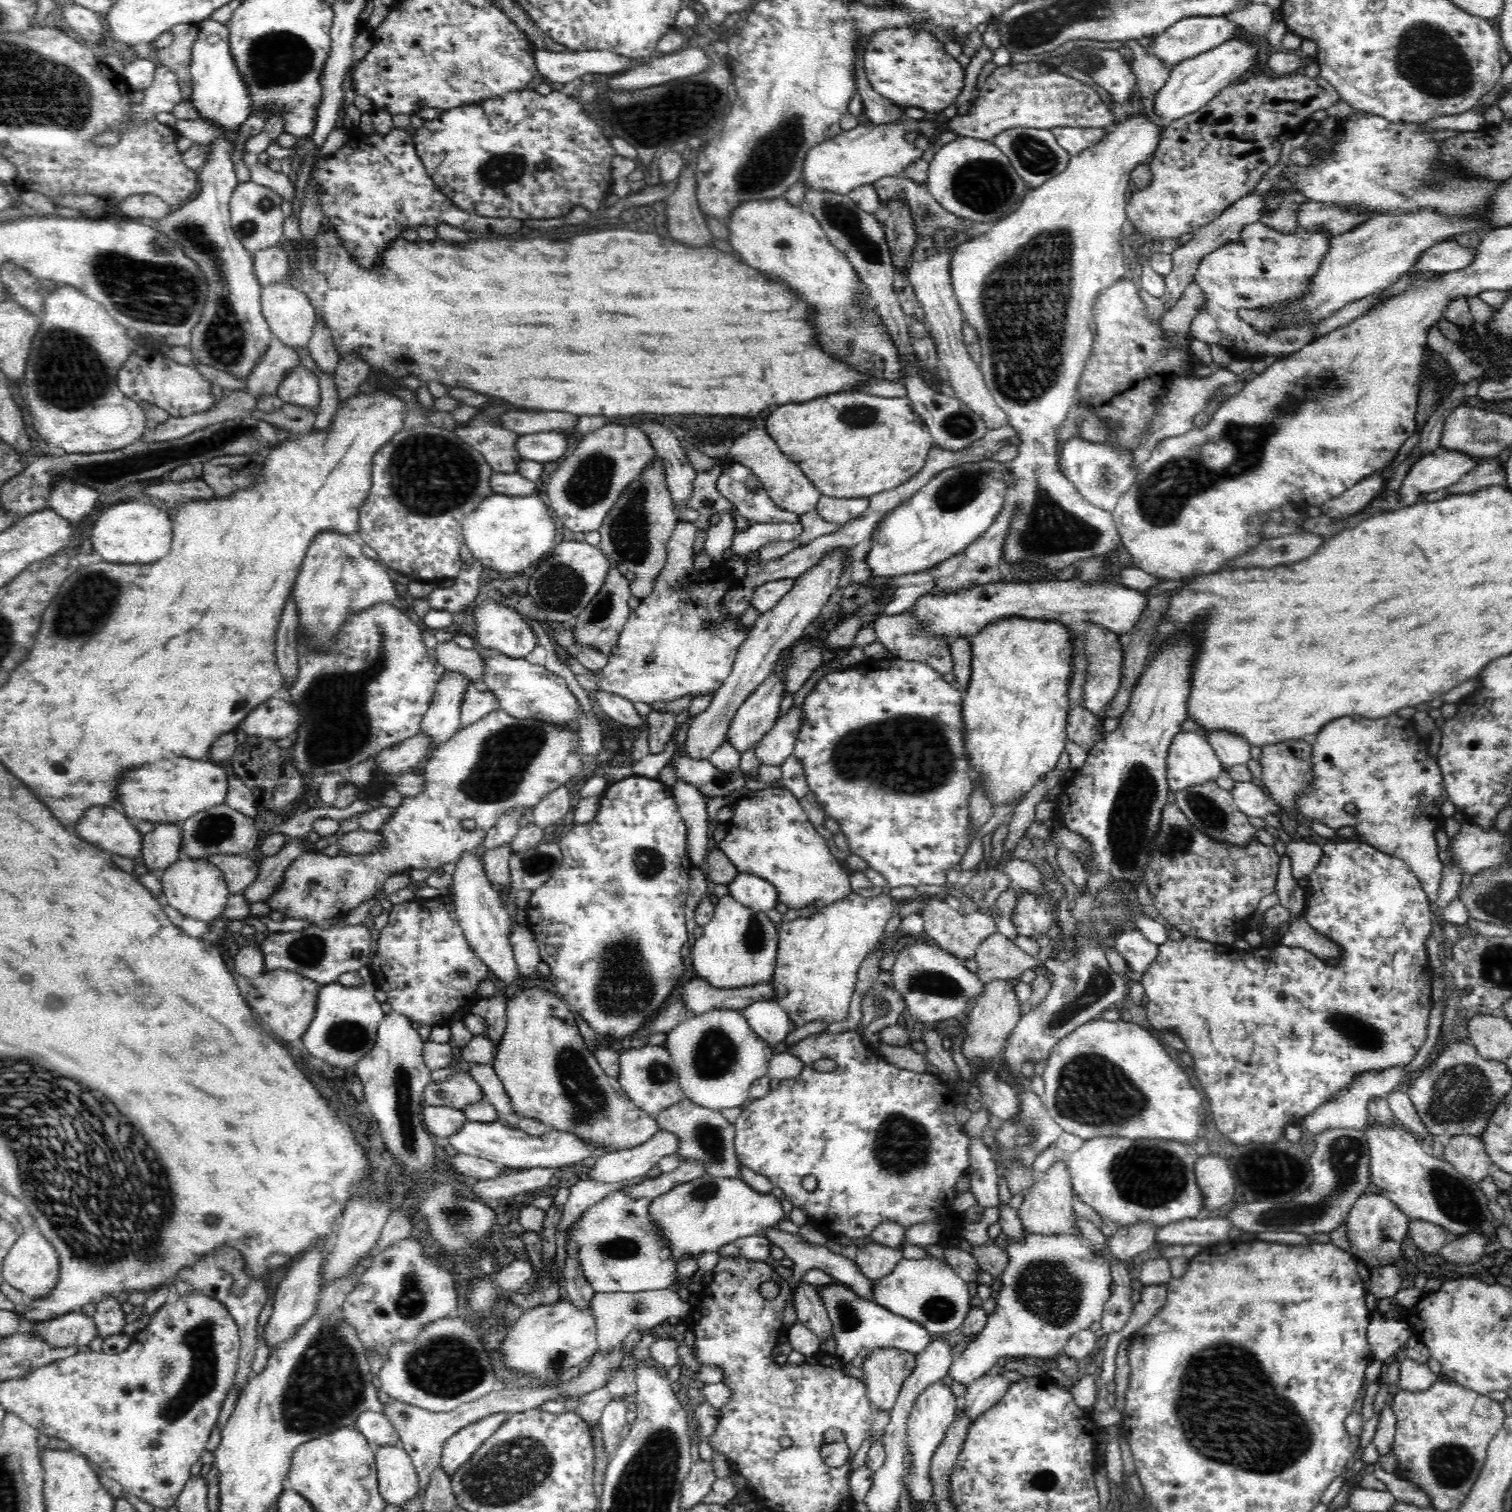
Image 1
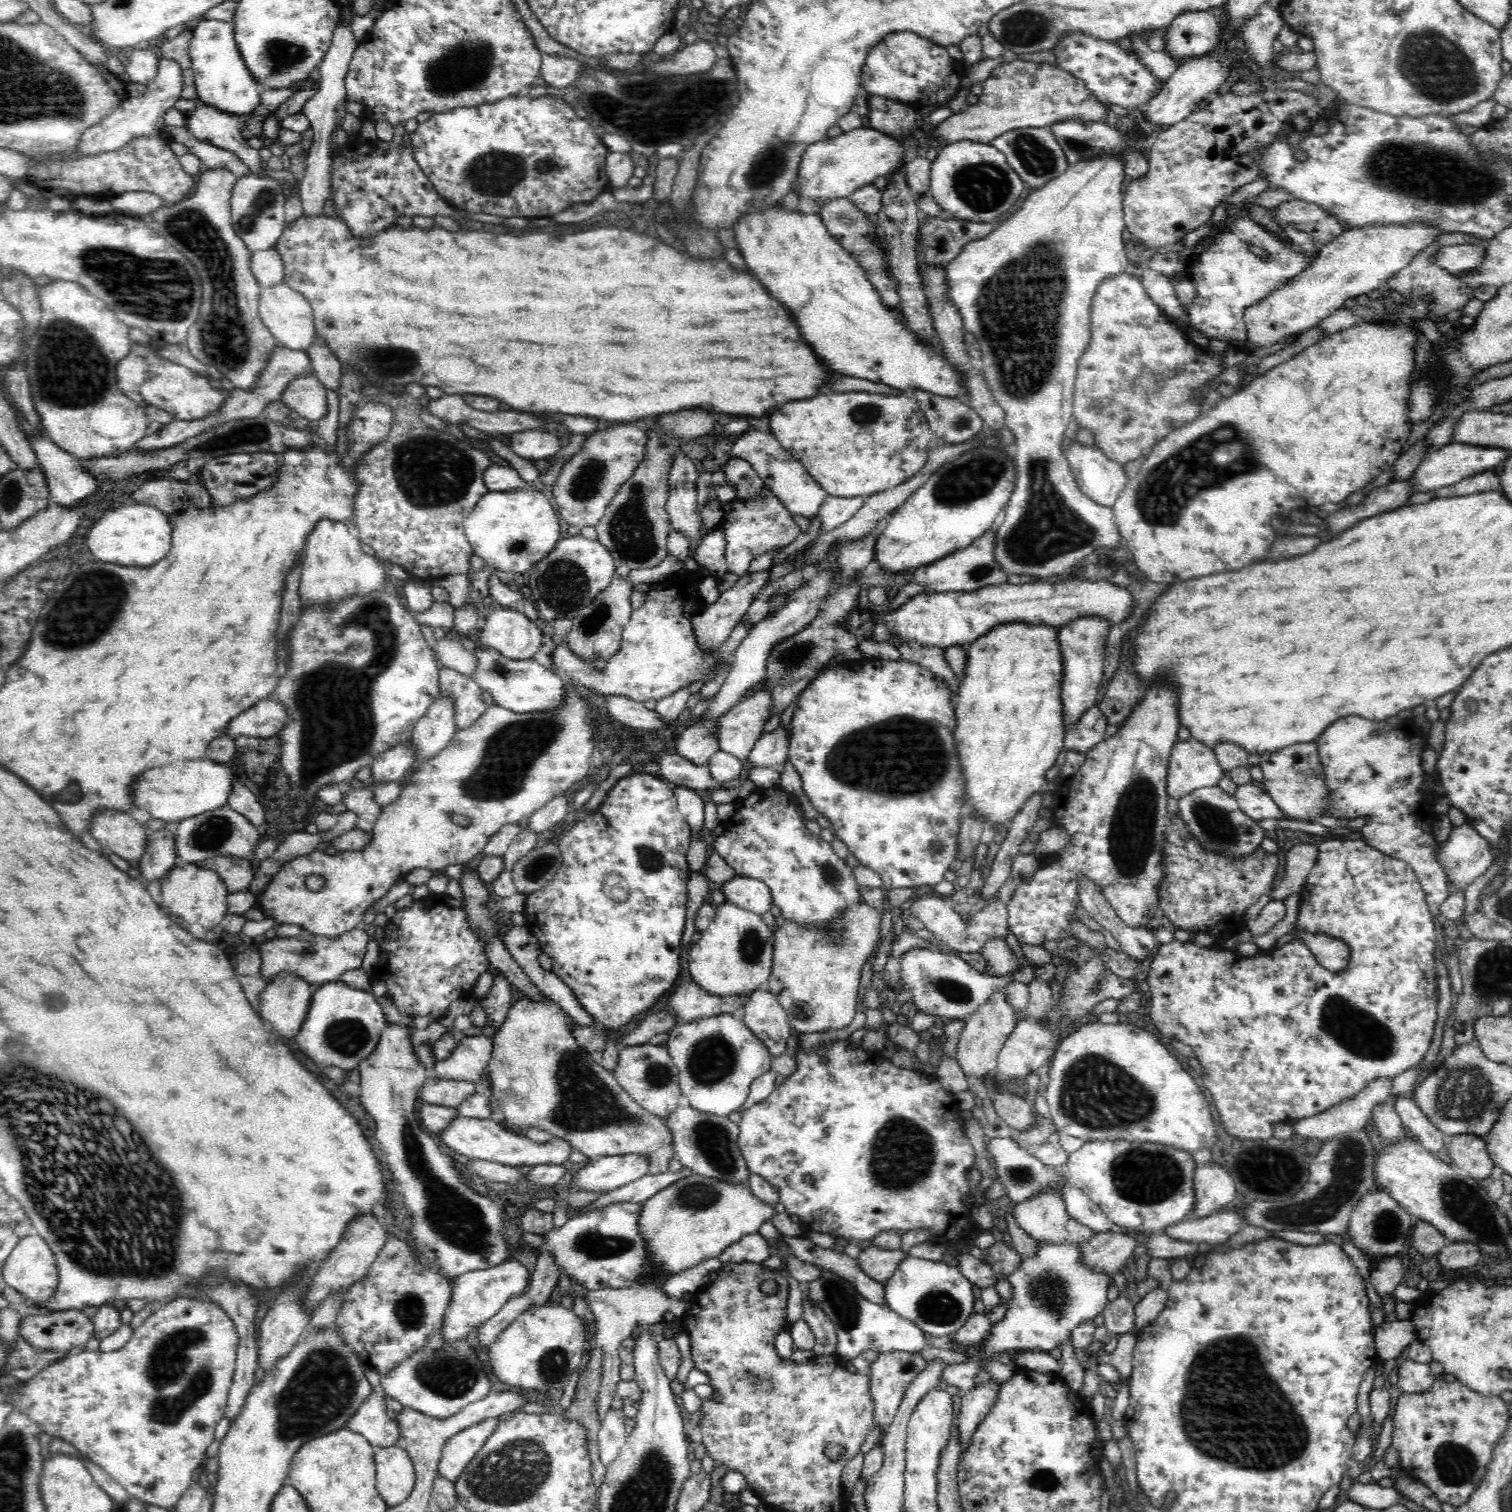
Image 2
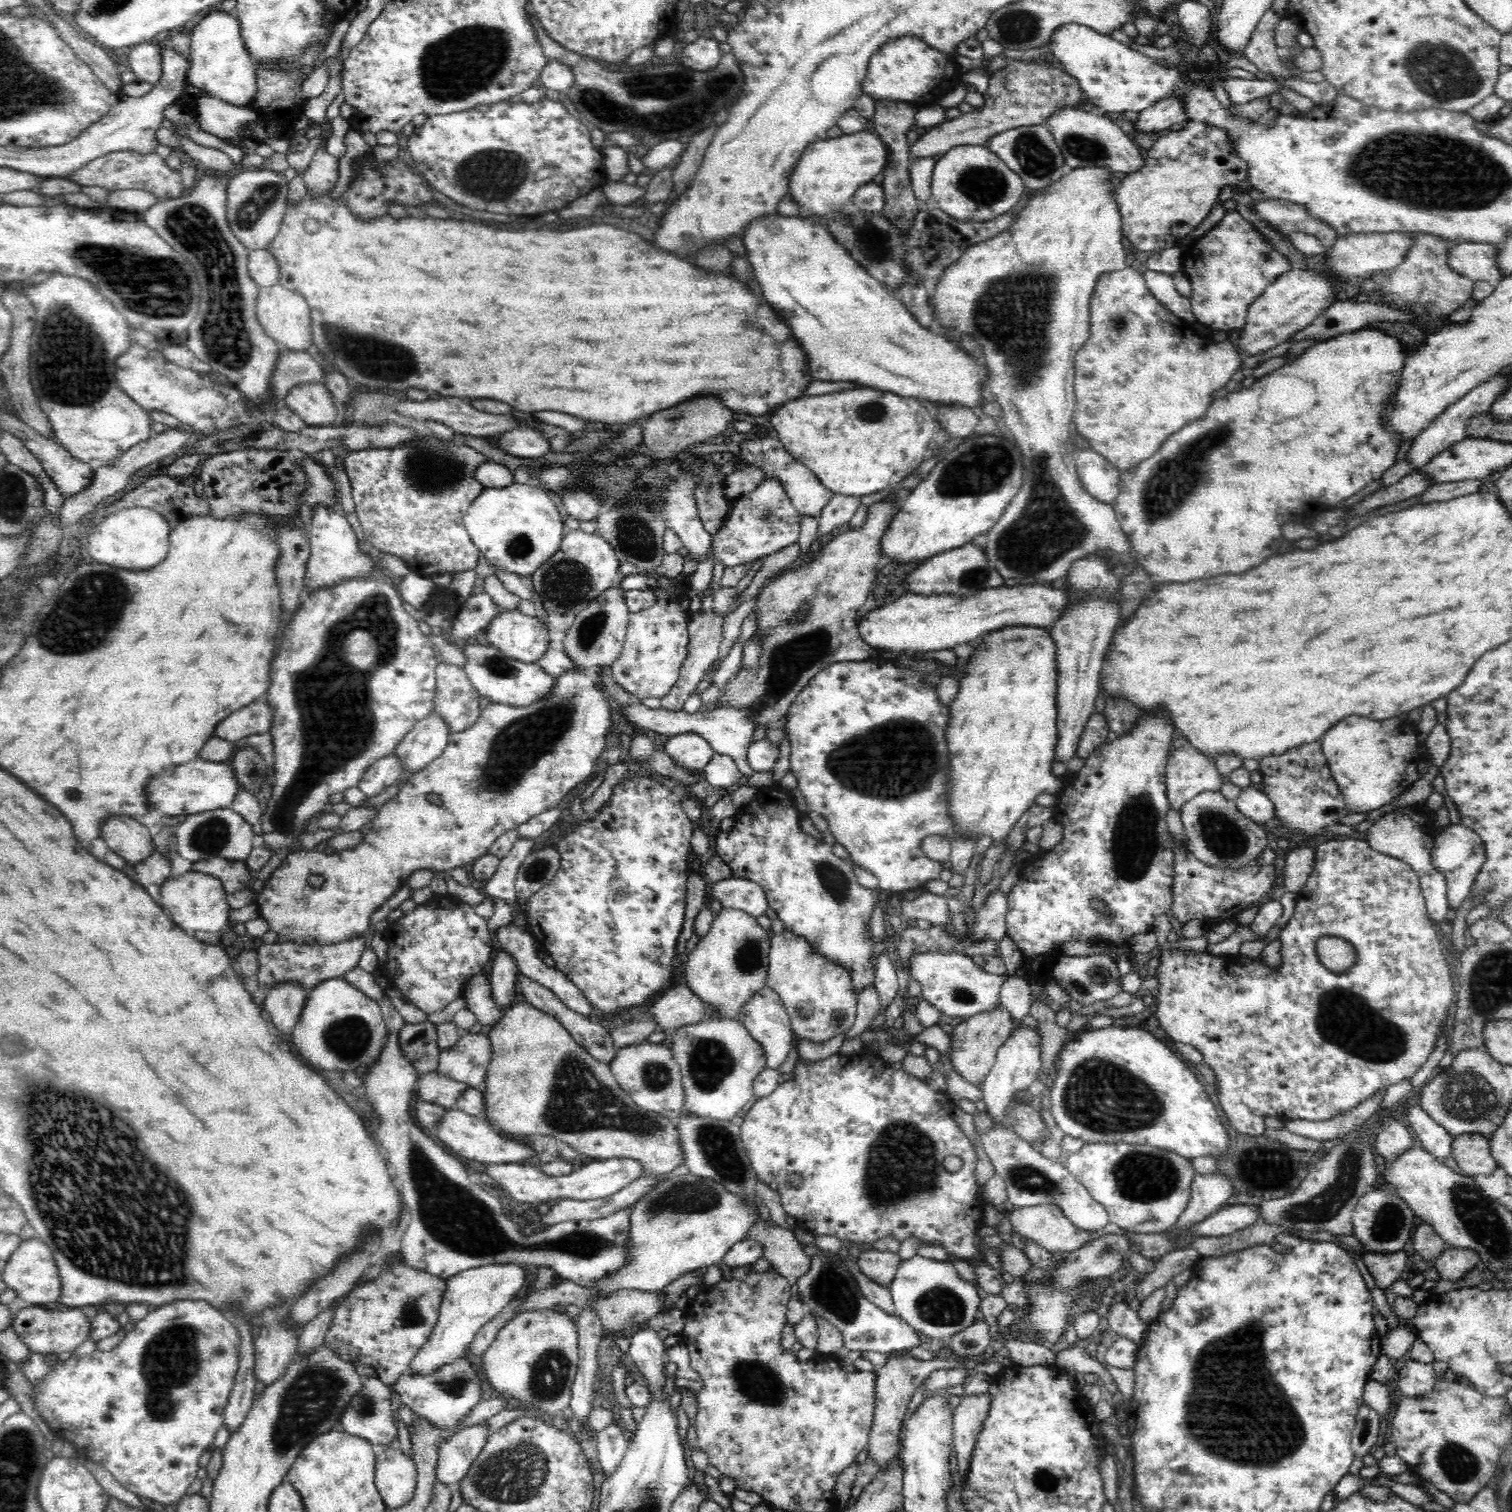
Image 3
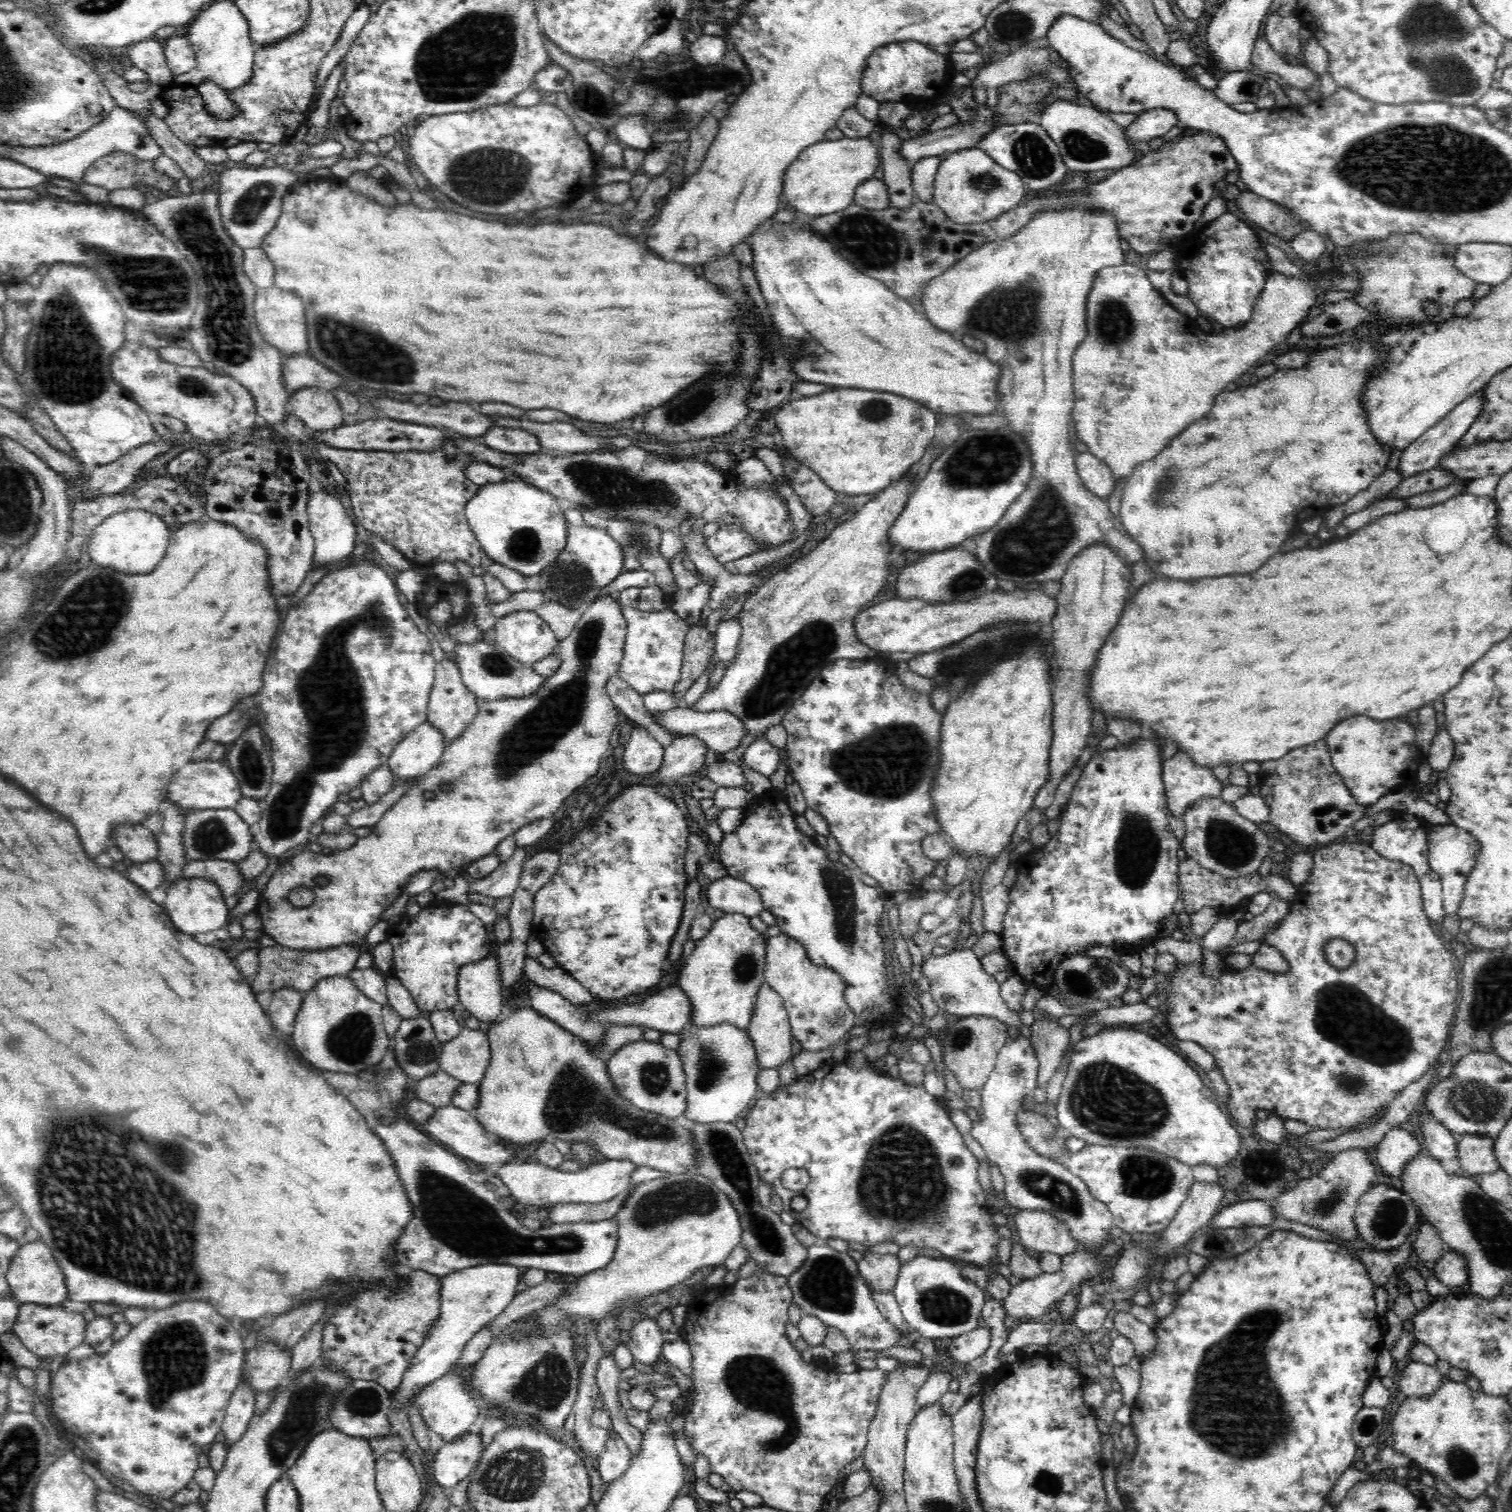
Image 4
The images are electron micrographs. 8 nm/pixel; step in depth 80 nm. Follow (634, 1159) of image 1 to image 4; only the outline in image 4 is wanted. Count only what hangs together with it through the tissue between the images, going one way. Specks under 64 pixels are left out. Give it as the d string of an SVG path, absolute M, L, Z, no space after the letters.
M629 1160L602 1161L596 1164L574 1171L566 1172L553 1169L540 1162L522 1162L522 1164L504 1164L498 1170L498 1176L510 1189L516 1202L522 1202L526 1206L551 1207L562 1202L606 1202L618 1196L624 1190L632 1187L630 1180L632 1171L635 1171L635 1164Z

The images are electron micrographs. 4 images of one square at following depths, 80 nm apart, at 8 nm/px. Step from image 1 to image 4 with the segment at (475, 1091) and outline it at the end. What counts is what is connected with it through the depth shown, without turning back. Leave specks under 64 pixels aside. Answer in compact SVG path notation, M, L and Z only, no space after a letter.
M438 1070L438 1072L418 1079L412 1086L414 1086L416 1098L432 1106L443 1107L451 1104L452 1097L461 1084L461 1080Z

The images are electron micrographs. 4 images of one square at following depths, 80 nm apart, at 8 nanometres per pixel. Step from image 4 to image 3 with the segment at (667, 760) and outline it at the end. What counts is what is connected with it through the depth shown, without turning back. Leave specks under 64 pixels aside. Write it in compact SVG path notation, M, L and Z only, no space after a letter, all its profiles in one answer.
M695 732L670 737L663 750L672 757L678 767L696 772L702 772L714 754L712 745Z

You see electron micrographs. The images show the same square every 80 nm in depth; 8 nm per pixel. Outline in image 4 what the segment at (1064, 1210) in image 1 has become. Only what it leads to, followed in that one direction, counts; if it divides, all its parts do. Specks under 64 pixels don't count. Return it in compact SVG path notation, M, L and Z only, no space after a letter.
M1018 1209L1014 1214L1016 1236L1028 1253L1051 1253L1064 1256L1081 1248L1069 1228L1045 1210Z

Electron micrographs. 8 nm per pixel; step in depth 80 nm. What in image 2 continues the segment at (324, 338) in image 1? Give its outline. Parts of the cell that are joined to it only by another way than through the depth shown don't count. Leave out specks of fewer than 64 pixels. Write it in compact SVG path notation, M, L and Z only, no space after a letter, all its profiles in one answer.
M315 336L314 341L306 351L311 359L312 370L327 390L338 393L343 366L338 357L326 347L326 341L323 338Z

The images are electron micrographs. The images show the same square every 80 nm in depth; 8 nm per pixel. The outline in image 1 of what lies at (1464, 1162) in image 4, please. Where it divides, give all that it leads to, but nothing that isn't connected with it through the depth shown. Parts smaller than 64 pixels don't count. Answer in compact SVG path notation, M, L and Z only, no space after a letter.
M1472 1135L1453 1136L1443 1151L1444 1160L1449 1162L1462 1176L1474 1182L1488 1177L1492 1161L1481 1138Z

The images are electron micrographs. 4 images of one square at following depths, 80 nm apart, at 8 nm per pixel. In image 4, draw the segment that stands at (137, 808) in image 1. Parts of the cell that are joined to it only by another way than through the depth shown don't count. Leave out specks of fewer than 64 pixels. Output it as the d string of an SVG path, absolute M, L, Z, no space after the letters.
M204 760L188 762L173 775L171 784L167 786L167 803L175 806L202 809L234 809L243 798L240 785L232 770L222 761Z

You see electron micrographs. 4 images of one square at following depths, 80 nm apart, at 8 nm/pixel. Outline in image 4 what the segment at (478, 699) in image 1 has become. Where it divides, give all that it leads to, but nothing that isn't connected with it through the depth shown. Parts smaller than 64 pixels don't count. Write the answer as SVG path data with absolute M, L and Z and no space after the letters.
M444 658L435 666L435 679L429 696L427 721L444 735L447 742L458 738L474 720L479 708L476 696L462 682L461 672L455 661Z

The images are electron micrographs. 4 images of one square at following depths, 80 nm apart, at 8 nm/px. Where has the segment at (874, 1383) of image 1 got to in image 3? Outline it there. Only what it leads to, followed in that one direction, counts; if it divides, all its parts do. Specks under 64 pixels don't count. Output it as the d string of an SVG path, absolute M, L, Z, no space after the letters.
M888 1356L888 1362L880 1368L876 1368L876 1406L874 1408L873 1425L869 1434L867 1444L868 1456L876 1461L879 1470L888 1468L900 1454L900 1428L902 1420L908 1412L908 1402L912 1400L919 1387L922 1387L929 1378L929 1374L937 1370L950 1370L960 1365L959 1361L954 1359L932 1359L919 1360L914 1357L894 1357Z

